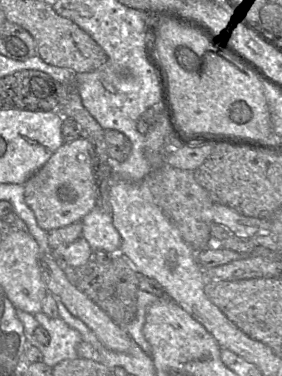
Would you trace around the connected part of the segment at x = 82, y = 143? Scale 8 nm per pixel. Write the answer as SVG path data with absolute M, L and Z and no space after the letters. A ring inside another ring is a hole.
M81 136L59 147L46 164L25 182L24 199L34 212L38 225L46 231L82 221L96 206L90 141Z

